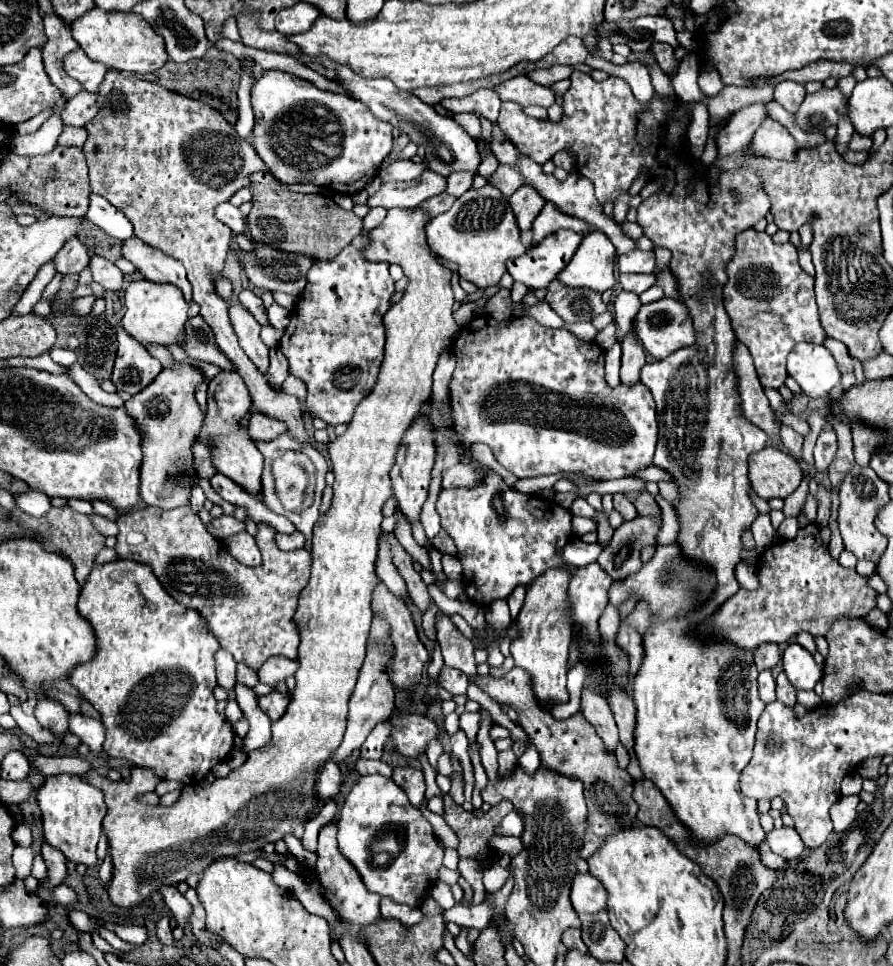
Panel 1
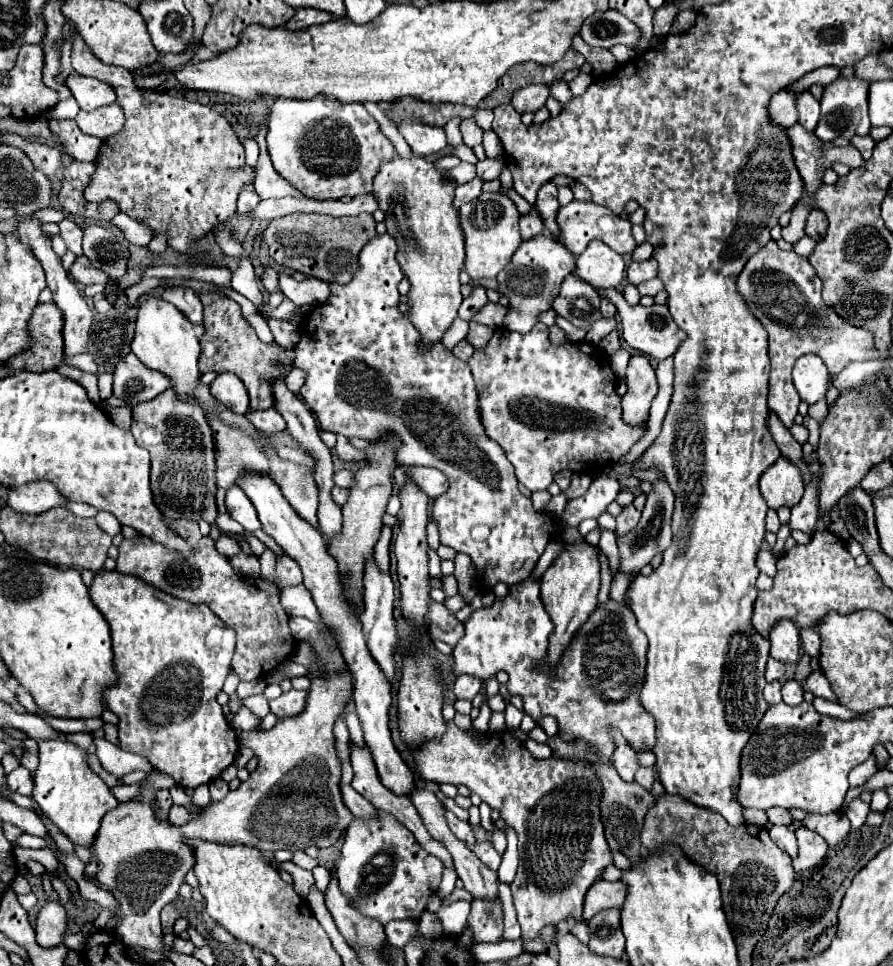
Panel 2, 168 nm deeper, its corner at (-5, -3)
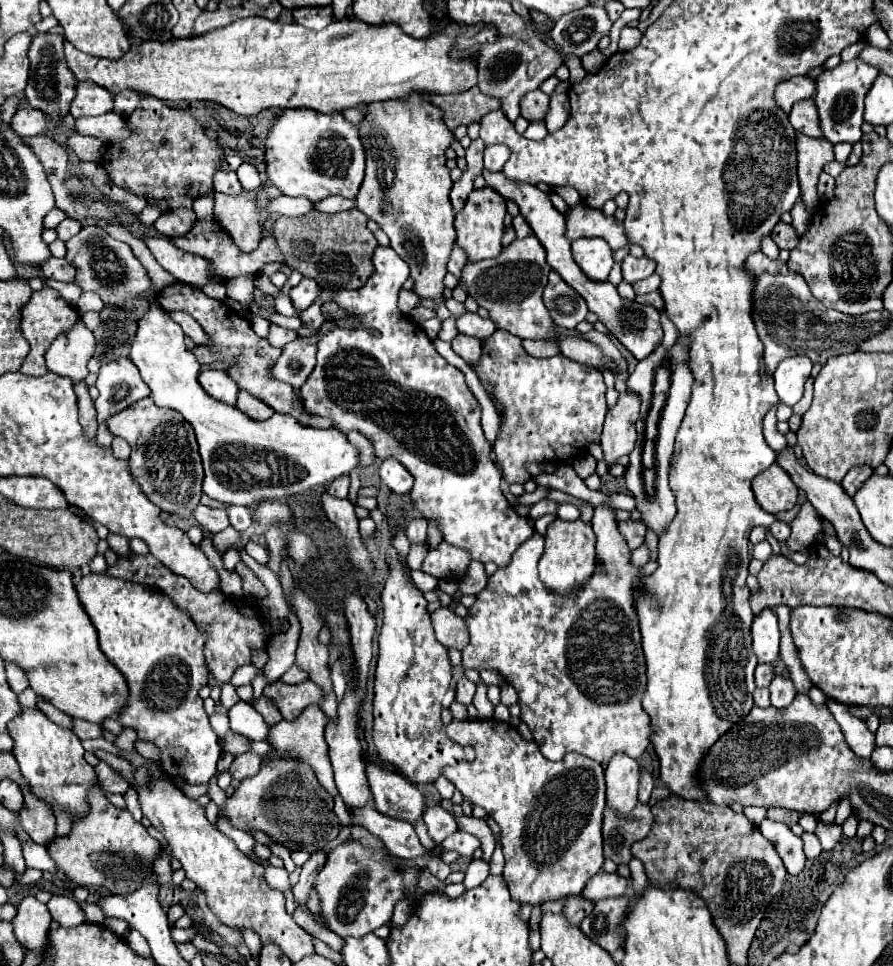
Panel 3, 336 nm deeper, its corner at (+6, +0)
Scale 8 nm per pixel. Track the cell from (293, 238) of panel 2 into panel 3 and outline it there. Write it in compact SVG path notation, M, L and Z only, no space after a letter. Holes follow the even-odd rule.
M356 207L344 213L322 213L322 233L316 215L306 217L278 217L274 223L274 239L284 255L284 265L290 271L300 271L304 277L314 279L322 289L358 289L372 275L372 249L378 245L368 231L368 217Z

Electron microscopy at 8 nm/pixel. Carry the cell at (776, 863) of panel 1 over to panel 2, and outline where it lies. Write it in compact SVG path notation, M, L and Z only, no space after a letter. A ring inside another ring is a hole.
M805 826L797 827L795 835L798 843L798 855L793 860L793 868L795 868L795 872L805 872L807 868L817 866L825 858L829 846L817 832L813 832Z

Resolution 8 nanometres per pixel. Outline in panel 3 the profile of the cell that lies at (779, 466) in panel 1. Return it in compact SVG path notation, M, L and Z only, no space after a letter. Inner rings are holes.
M776 463L754 477L752 491L758 505L768 513L792 509L798 501L798 487Z

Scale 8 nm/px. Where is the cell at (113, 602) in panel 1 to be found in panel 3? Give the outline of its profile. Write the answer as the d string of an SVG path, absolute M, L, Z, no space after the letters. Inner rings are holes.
M88 573L76 591L98 631L100 649L128 683L130 695L118 721L134 729L138 741L154 743L160 749L160 767L168 777L180 777L190 785L208 783L222 753L220 737L210 727L198 695L208 685L204 657L208 635L198 629L190 613L158 589L120 581L106 573Z

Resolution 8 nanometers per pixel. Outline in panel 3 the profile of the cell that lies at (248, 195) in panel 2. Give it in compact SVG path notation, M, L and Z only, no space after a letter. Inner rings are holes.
M220 171L214 179L214 191L226 193L226 195L238 195L242 191L242 185L236 177L236 171Z

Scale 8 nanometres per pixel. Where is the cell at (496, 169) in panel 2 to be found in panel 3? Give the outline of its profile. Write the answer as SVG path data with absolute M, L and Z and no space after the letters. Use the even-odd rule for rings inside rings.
M488 145L484 149L484 169L496 173L502 169L508 157L510 157L510 149L506 145Z

